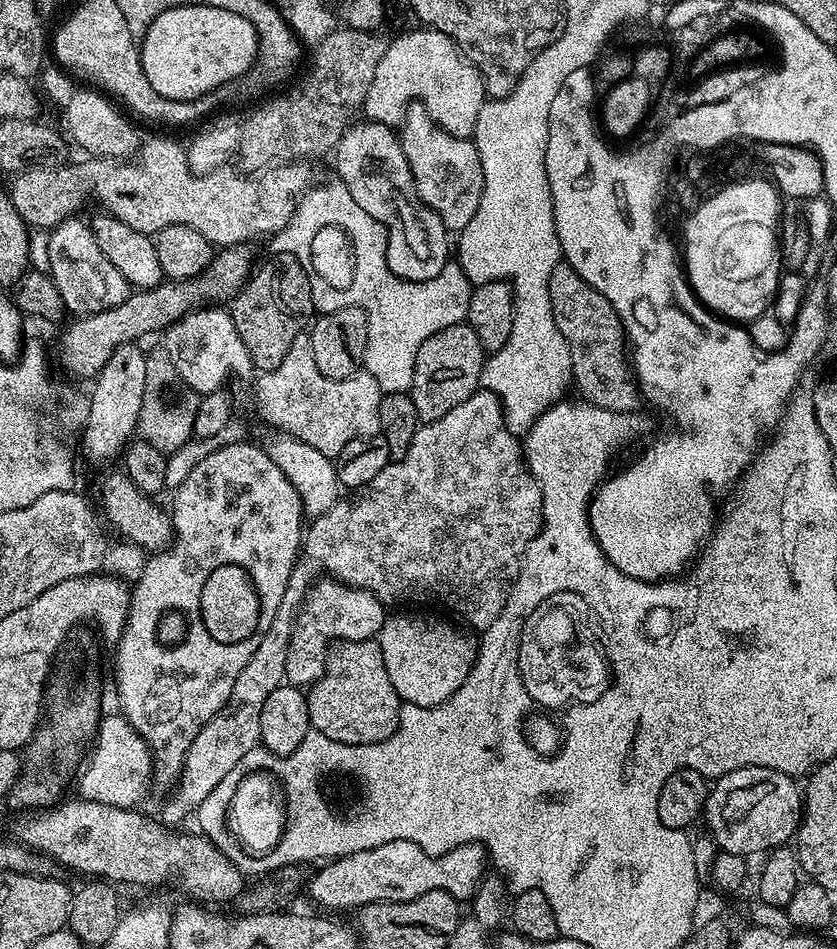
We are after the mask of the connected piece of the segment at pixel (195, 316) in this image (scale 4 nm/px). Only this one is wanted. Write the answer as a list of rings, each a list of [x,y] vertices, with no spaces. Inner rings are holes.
[[[204,306],[193,309],[167,327],[163,334],[163,351],[172,362],[173,371],[197,395],[208,395],[219,391],[228,376],[244,378],[253,373],[252,359],[245,343],[234,327],[231,313],[218,306]]]

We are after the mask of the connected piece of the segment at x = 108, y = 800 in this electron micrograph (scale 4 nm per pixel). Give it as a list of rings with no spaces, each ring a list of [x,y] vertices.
[[[105,715],[94,733],[96,745],[80,772],[79,795],[99,804],[135,809],[148,796],[152,775],[152,751],[123,715]]]

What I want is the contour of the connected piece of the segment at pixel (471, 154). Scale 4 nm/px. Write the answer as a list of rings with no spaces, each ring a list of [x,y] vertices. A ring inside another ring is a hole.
[[[419,102],[409,107],[398,135],[412,171],[414,191],[420,195],[420,201],[439,214],[449,233],[459,234],[470,218],[474,218],[484,189],[482,162],[475,143],[442,130]]]

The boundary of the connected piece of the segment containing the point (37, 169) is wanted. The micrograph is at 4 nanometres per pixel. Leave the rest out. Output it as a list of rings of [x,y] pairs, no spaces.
[[[168,136],[147,140],[139,145],[131,158],[84,158],[88,160],[81,164],[64,164],[61,168],[51,168],[53,165],[48,162],[24,168],[15,173],[11,177],[12,184],[7,185],[10,202],[14,202],[14,210],[18,210],[29,229],[51,230],[64,219],[75,217],[79,213],[76,211],[93,196],[103,211],[126,222],[126,226],[134,230],[155,234],[166,226],[181,224],[198,230],[198,234],[202,234],[202,238],[209,240],[213,246],[225,249],[247,245],[247,240],[256,240],[259,236],[275,236],[288,225],[300,197],[314,184],[312,168],[308,165],[311,163],[308,162],[280,162],[263,169],[259,174],[249,174],[233,166],[199,173],[190,170],[188,153],[183,143],[179,144]]]

